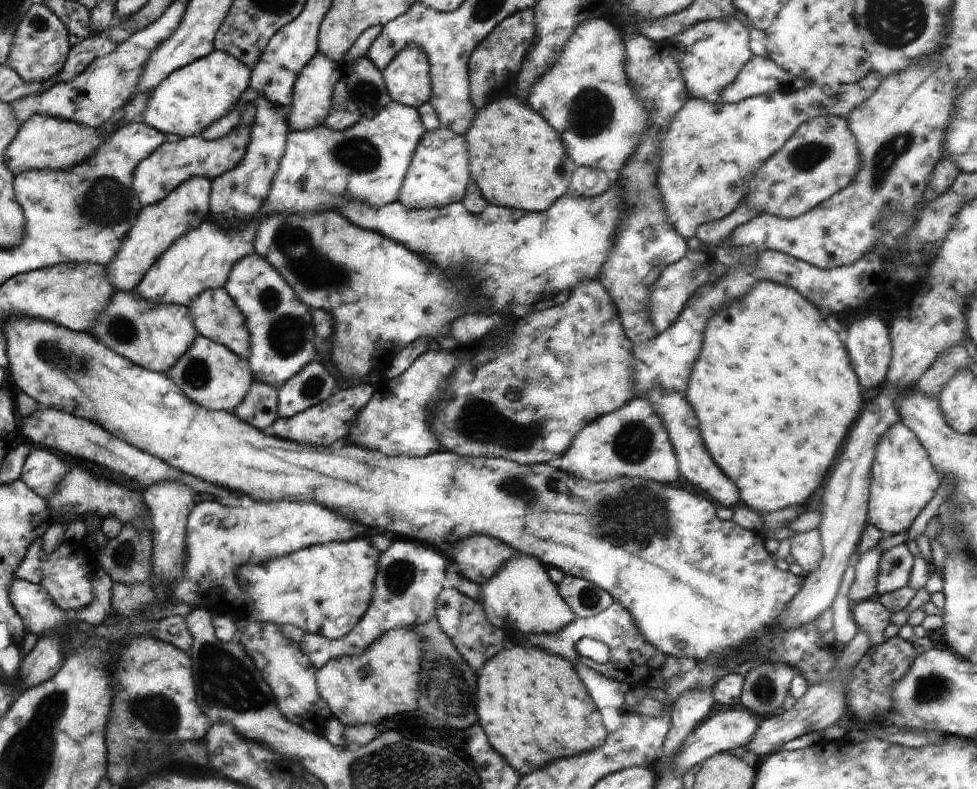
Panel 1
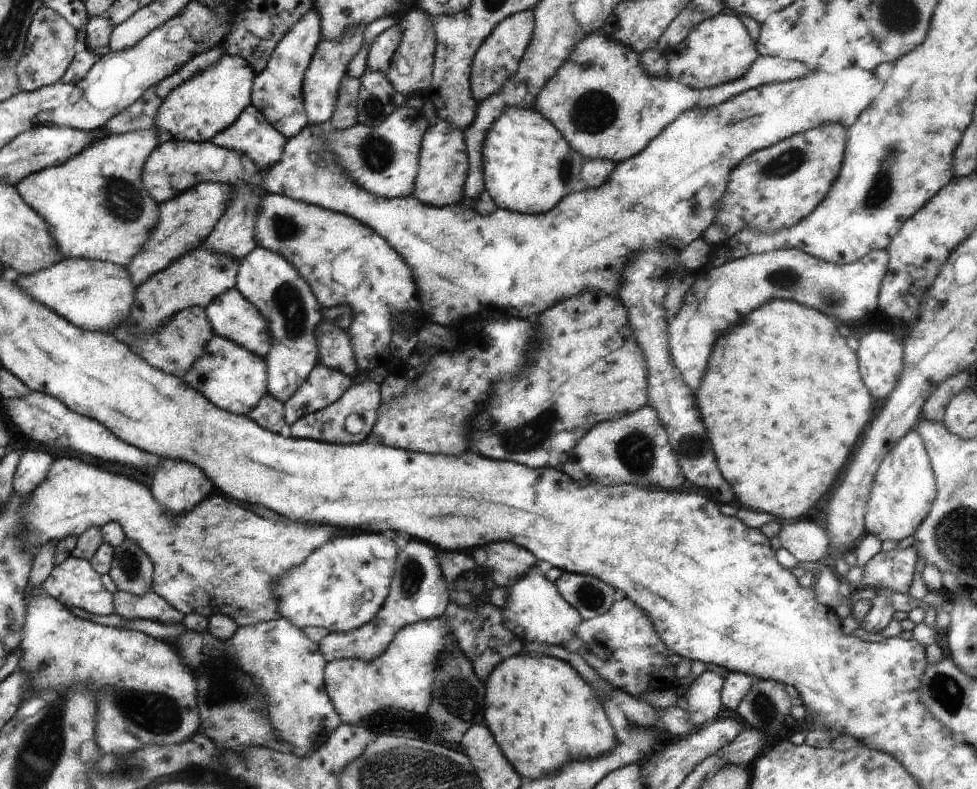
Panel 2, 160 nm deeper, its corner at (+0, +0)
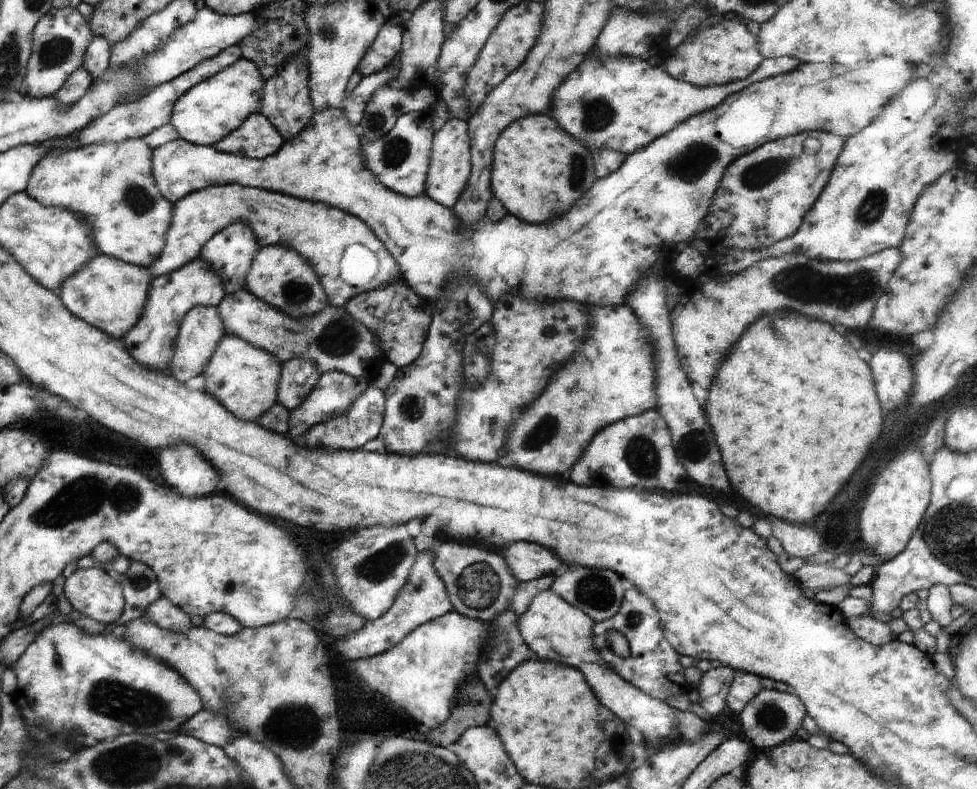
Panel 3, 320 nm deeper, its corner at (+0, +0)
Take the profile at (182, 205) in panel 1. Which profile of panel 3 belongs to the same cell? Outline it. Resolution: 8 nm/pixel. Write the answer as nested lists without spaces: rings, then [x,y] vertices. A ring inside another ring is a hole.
[[[232,183],[212,185],[203,188],[202,191],[191,192],[186,198],[174,204],[174,218],[167,232],[166,247],[163,248],[162,255],[152,263],[152,276],[155,278],[158,275],[167,275],[186,267],[194,259],[200,258],[202,248],[217,232],[223,231],[232,223],[240,222],[248,225],[255,233],[260,247],[280,245],[299,252],[315,269],[324,292],[335,307],[344,307],[354,294],[358,294],[358,290],[340,276],[339,262],[349,246],[364,244],[370,252],[378,256],[382,270],[386,274],[382,284],[388,280],[394,283],[394,276],[398,278],[400,274],[399,263],[394,262],[395,258],[390,256],[391,252],[383,241],[375,235],[375,231],[369,225],[360,220],[360,217],[324,203]]]

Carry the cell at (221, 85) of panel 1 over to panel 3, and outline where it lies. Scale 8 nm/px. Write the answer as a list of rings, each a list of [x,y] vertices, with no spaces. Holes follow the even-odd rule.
[[[238,59],[216,75],[199,82],[175,100],[171,124],[179,138],[197,144],[215,146],[225,136],[243,126],[250,116],[262,112],[262,90],[266,86],[259,67],[248,59]]]

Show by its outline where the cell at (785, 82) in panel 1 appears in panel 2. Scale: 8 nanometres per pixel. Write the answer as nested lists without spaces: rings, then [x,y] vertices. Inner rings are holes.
[[[596,29],[596,32],[585,36],[584,40],[575,46],[573,57],[568,59],[553,77],[548,79],[535,100],[534,108],[560,131],[574,151],[587,159],[610,159],[618,164],[642,152],[648,143],[673,120],[691,108],[715,107],[748,89],[801,79],[808,72],[808,68],[797,60],[758,55],[750,65],[748,72],[738,80],[715,87],[695,89],[672,78],[658,79],[646,74],[641,66],[639,55],[630,47],[609,37],[603,29]]]

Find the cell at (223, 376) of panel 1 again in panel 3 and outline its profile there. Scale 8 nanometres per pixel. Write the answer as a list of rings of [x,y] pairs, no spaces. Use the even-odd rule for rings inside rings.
[[[224,334],[203,375],[204,391],[215,397],[228,412],[240,420],[258,422],[278,402],[282,363],[277,356],[250,344],[243,337]]]

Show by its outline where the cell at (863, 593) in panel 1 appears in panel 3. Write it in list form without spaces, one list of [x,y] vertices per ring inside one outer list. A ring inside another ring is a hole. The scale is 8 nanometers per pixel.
[[[803,565],[793,575],[802,587],[810,587],[815,592],[830,590],[846,584],[851,577],[841,569],[832,569],[826,565]]]

